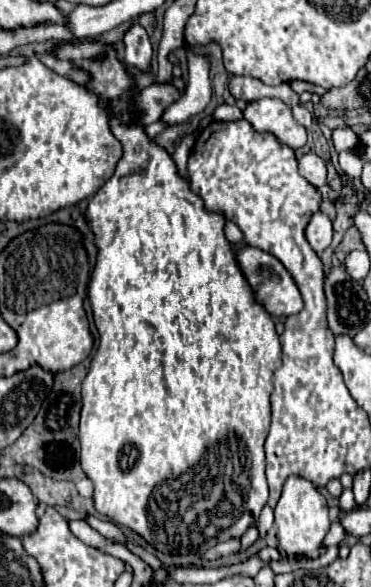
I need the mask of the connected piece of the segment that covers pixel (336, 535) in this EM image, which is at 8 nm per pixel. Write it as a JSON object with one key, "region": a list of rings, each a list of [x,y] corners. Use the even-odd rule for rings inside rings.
{"region":[[[334,518],[334,522],[332,522],[332,528],[330,528],[330,532],[328,532],[328,536],[324,538],[324,548],[330,548],[330,546],[338,546],[340,542],[342,542],[342,538],[344,538],[346,534],[344,534],[344,530],[342,530],[342,526],[340,526],[340,520],[338,518]]]}

